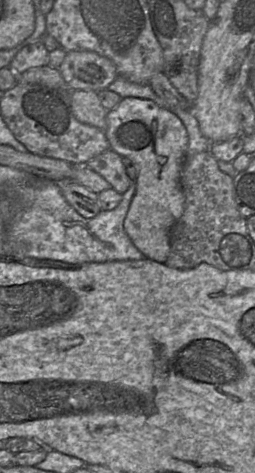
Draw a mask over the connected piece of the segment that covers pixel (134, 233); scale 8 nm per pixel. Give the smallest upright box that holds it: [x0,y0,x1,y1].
[104,97,187,263]

